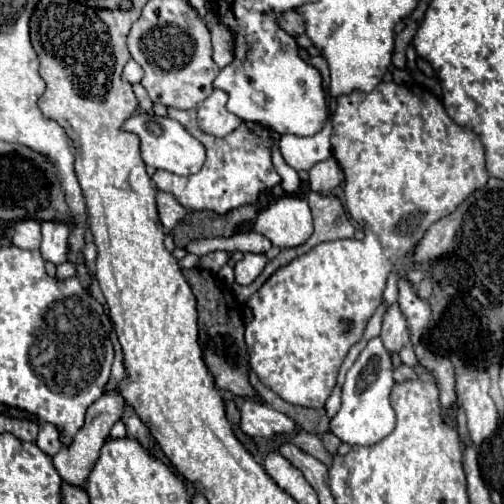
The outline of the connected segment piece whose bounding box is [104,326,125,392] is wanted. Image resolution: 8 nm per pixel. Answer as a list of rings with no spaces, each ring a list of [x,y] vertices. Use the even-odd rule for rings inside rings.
[[[114,326],[110,331],[110,339],[113,344],[113,348],[115,351],[115,358],[111,368],[110,378],[104,388],[104,392],[109,392],[112,390],[119,389],[121,382],[125,378],[125,368],[123,364],[123,352],[121,345],[118,341],[117,334]]]

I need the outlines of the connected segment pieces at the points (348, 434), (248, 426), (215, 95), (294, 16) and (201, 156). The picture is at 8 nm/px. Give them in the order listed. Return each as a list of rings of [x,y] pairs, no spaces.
[[[371,338],[367,346],[361,350],[359,358],[347,372],[347,380],[343,386],[343,404],[341,410],[331,418],[331,432],[347,444],[371,446],[381,438],[391,434],[395,426],[395,412],[389,404],[389,392],[393,388],[393,364],[381,342],[381,338]]]
[[[245,400],[245,404],[239,410],[241,410],[241,430],[251,438],[257,436],[273,438],[275,434],[291,436],[297,430],[297,424],[289,416],[273,410],[267,404]]]
[[[213,90],[197,108],[197,122],[205,134],[213,136],[227,136],[231,134],[243,120],[231,114],[225,104],[227,104],[227,94],[223,90]]]
[[[291,10],[285,12],[285,14],[279,16],[277,22],[279,22],[281,30],[285,30],[285,32],[291,34],[291,36],[305,32],[305,28],[303,28],[303,18],[301,18],[301,14],[297,14],[297,12],[291,12]]]
[[[135,112],[129,116],[121,130],[133,132],[141,140],[141,158],[145,166],[157,168],[157,170],[167,170],[171,174],[179,176],[189,176],[201,170],[205,162],[205,148],[199,140],[195,140],[177,120],[171,120],[167,116],[149,116],[149,112]]]

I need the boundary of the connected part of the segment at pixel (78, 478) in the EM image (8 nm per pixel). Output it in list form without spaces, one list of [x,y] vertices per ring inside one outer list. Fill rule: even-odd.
[[[111,392],[111,394],[103,394],[97,402],[93,402],[85,414],[85,424],[83,428],[75,434],[73,442],[69,446],[63,446],[55,456],[53,456],[53,466],[55,470],[61,474],[63,482],[69,482],[71,486],[77,486],[77,488],[85,488],[85,482],[93,470],[93,462],[97,462],[99,458],[99,452],[101,452],[101,446],[105,444],[107,436],[109,436],[109,430],[111,426],[121,418],[121,412],[123,412],[123,398],[117,394],[117,392]]]

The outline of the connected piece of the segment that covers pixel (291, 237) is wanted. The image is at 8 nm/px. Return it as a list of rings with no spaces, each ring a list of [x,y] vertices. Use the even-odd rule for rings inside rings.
[[[299,194],[277,198],[257,214],[253,230],[269,238],[273,246],[301,246],[313,234],[313,218],[307,200]]]

